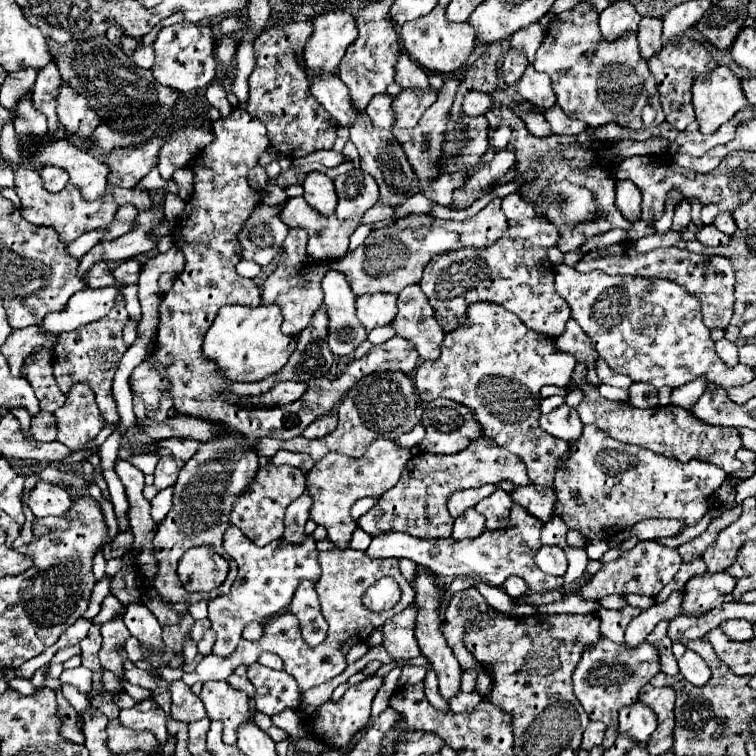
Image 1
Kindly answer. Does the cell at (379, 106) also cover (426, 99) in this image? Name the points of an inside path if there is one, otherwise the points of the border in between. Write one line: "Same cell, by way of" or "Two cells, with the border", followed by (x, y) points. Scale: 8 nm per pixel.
Two cells, with the border (393, 98), (393, 103), (391, 106), (395, 117), (395, 123), (393, 128)

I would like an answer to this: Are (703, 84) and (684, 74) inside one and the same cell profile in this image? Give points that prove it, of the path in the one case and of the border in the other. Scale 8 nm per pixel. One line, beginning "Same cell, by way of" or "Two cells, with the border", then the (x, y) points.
Two cells, with the border (695, 119), (694, 108), (691, 104), (691, 86), (693, 85), (694, 79), (698, 77), (698, 75), (709, 73), (712, 69), (715, 69), (719, 66)

